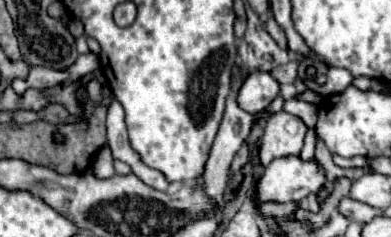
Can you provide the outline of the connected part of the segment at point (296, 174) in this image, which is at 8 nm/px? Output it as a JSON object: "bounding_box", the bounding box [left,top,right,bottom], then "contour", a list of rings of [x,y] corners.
{"bounding_box":[259,156,325,202],"contour":[[[287,156],[273,160],[259,186],[259,202],[289,202],[303,200],[311,192],[319,190],[325,182],[325,170],[315,162],[303,162],[299,156]]]}

